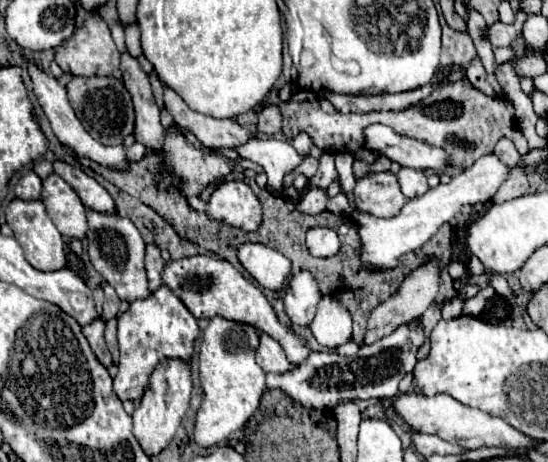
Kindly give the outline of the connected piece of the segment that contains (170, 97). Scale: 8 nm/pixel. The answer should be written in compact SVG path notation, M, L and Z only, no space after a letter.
M169 87L165 89L165 109L181 129L189 129L205 147L233 149L251 139L251 133L233 119L215 119L189 109L189 105Z

